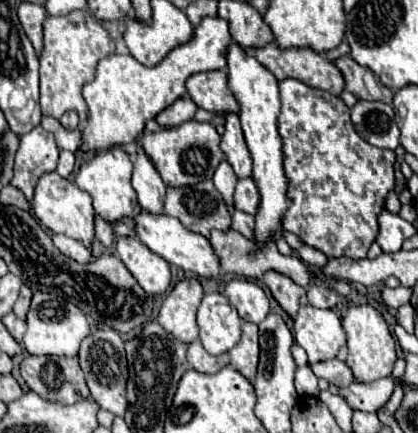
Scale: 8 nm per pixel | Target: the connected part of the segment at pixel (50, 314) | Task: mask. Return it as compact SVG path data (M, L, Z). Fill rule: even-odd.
M34 292L30 312L26 316L28 330L24 334L24 350L32 356L76 356L80 342L90 334L90 324L80 308L76 308L72 302L56 298L46 292Z

